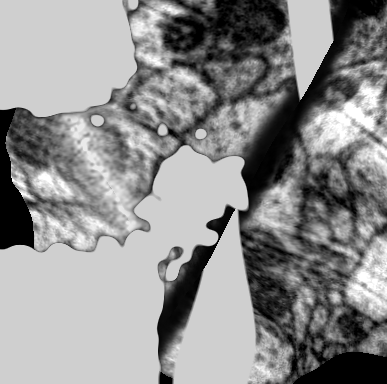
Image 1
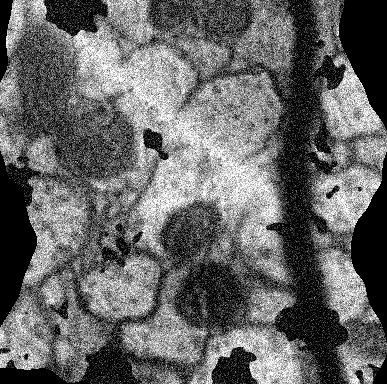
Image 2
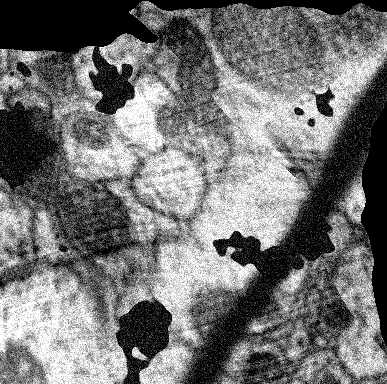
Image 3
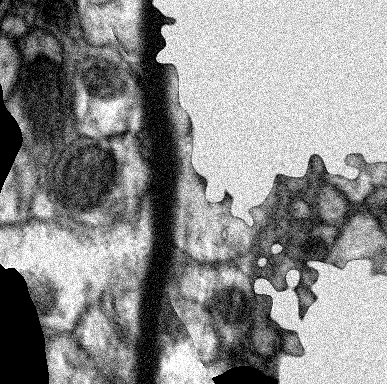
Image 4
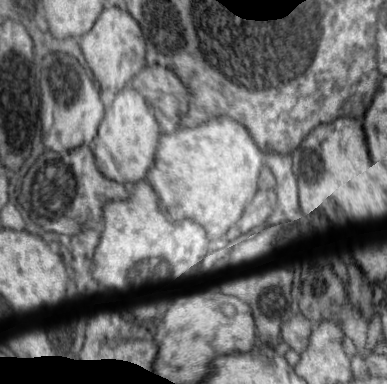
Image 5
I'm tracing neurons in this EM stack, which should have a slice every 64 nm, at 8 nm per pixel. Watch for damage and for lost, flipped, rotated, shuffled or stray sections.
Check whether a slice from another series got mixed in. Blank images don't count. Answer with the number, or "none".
none

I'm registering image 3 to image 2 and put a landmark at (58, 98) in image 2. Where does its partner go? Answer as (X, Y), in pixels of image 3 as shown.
(50, 176)

